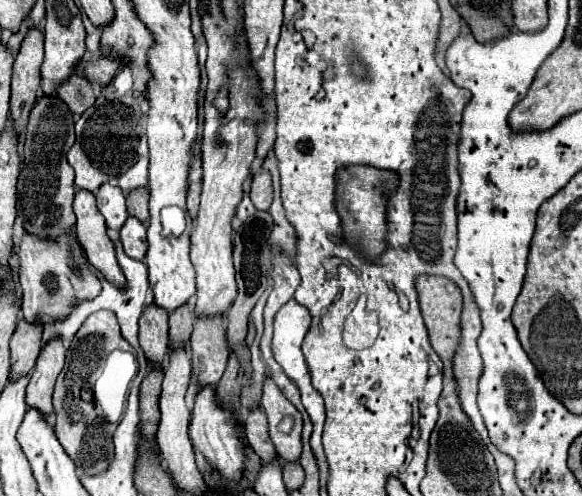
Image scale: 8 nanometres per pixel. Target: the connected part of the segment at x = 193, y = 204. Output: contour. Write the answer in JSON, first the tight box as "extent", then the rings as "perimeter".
{"extent":[188,180,202,220],"perimeter":[[[198,180],[190,182],[190,186],[188,186],[188,216],[190,216],[192,220],[196,220],[196,214],[198,214],[200,192],[202,192],[202,188],[200,188],[200,182],[198,182]]]}

